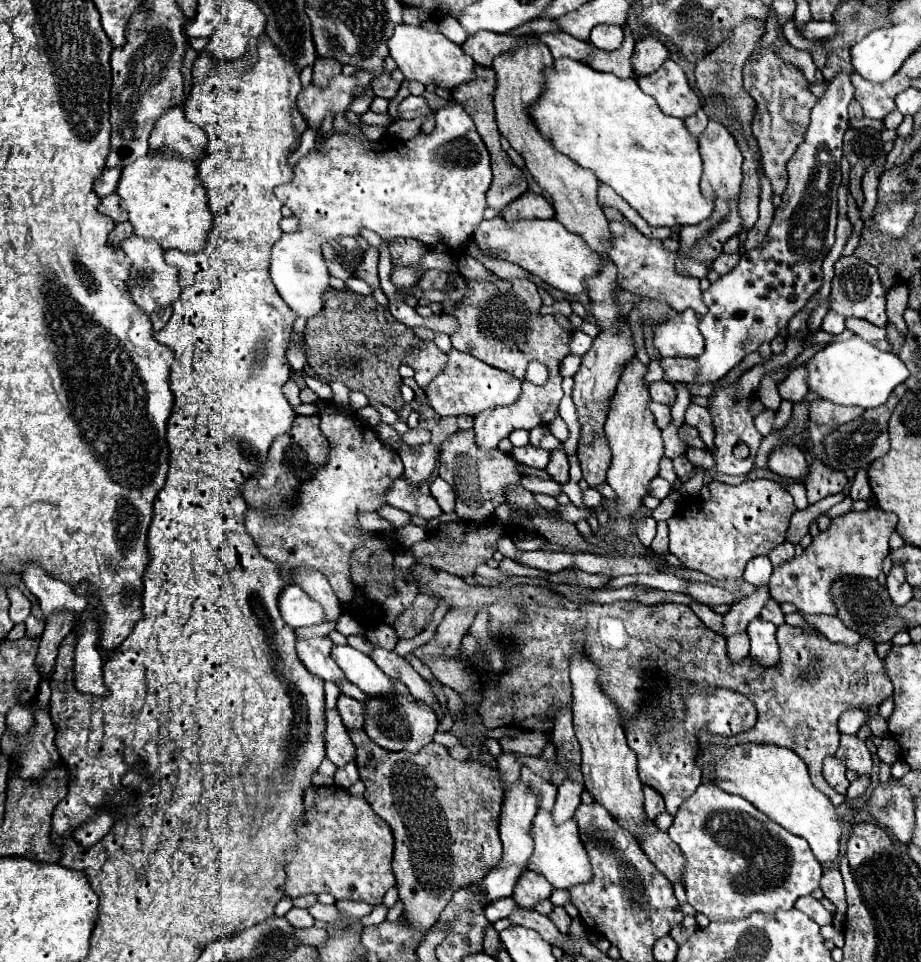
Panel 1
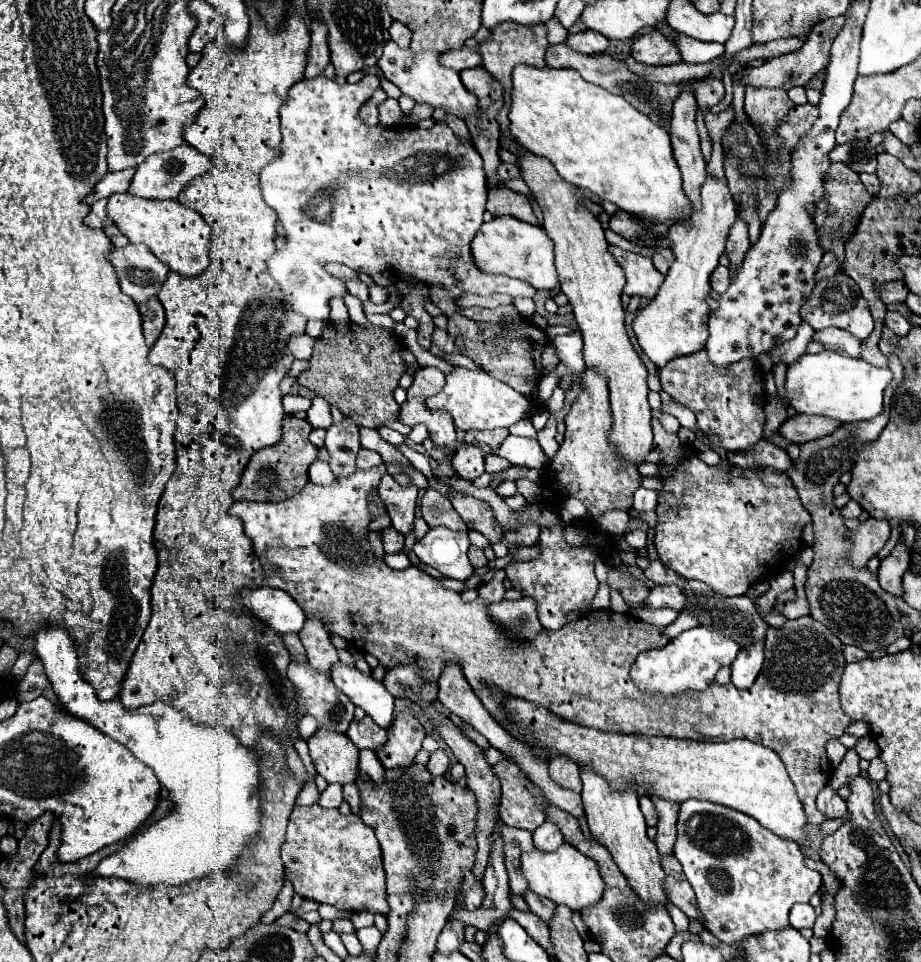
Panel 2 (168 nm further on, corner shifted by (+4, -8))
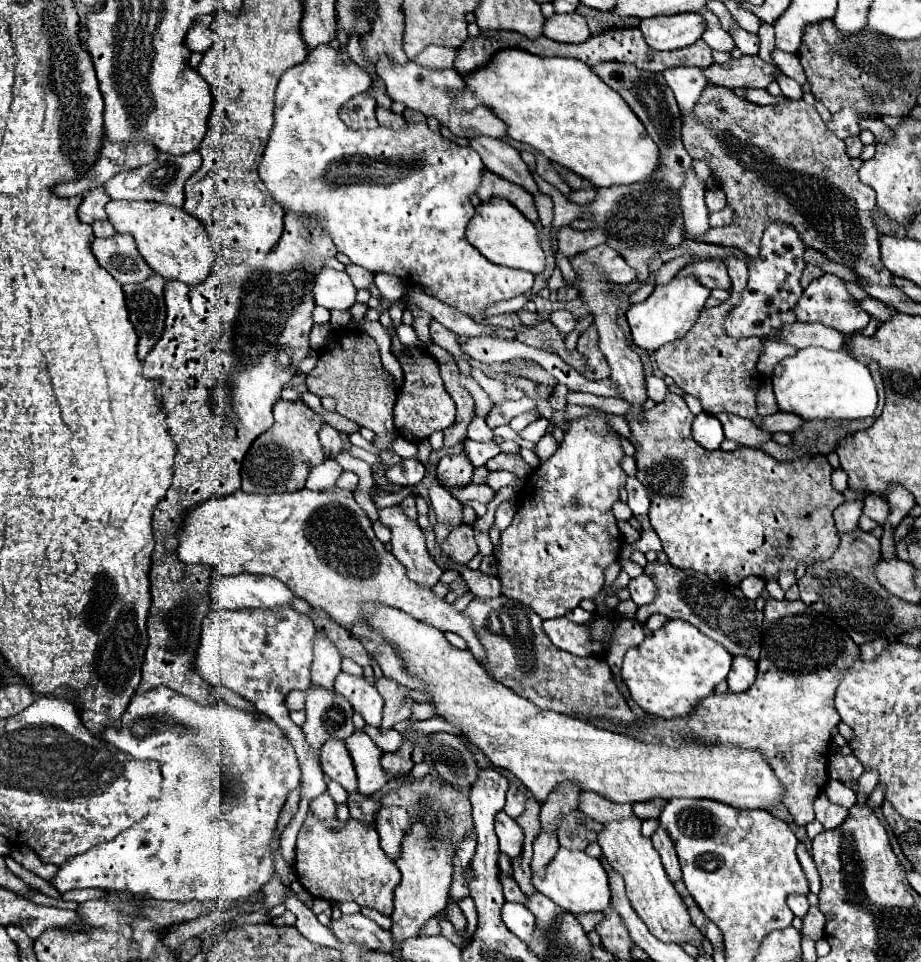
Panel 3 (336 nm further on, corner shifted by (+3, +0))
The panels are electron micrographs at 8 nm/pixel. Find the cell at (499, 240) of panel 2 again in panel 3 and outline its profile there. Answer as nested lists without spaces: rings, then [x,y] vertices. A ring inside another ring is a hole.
[[[491,198],[489,202],[479,204],[475,208],[475,216],[467,224],[465,238],[493,264],[519,268],[533,274],[539,274],[545,268],[545,252],[539,246],[535,224],[525,220],[525,216],[521,216],[521,212],[513,204],[509,204],[505,198]]]

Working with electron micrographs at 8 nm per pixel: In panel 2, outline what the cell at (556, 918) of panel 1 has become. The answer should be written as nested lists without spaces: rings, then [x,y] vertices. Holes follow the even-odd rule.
[[[530,890],[524,894],[524,900],[526,900],[526,904],[530,906],[530,910],[532,910],[536,916],[540,916],[540,920],[544,920],[546,924],[554,918],[554,914],[556,914],[556,904],[554,904],[552,900],[548,900],[548,898],[544,898],[544,896],[538,896],[538,894],[530,892]]]

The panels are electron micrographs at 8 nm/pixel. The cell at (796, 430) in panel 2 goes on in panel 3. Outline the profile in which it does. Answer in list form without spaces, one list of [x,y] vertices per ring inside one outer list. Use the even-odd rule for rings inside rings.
[[[775,412],[771,416],[765,416],[761,422],[761,430],[775,434],[775,432],[787,432],[791,434],[793,430],[797,430],[803,424],[803,420],[795,414],[785,414],[785,412]]]

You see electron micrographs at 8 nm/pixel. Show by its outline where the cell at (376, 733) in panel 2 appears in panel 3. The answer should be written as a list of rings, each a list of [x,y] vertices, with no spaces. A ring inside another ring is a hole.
[[[365,726],[365,734],[371,736],[371,740],[383,748],[383,752],[397,752],[403,746],[403,736],[397,730],[389,730],[389,732],[381,732],[373,726]]]

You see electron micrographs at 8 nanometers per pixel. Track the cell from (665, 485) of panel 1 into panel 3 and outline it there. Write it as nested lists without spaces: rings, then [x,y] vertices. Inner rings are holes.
[[[627,476],[627,482],[625,482],[625,490],[629,494],[629,508],[633,510],[635,516],[643,516],[647,514],[649,510],[649,496],[645,492],[645,486],[635,478],[635,476]]]

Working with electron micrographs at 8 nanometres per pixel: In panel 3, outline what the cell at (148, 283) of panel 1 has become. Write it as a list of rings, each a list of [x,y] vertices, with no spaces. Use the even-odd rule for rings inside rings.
[[[129,234],[93,238],[91,252],[99,266],[105,268],[119,284],[133,284],[153,276],[153,270],[145,264],[145,260],[141,260],[135,240]]]

